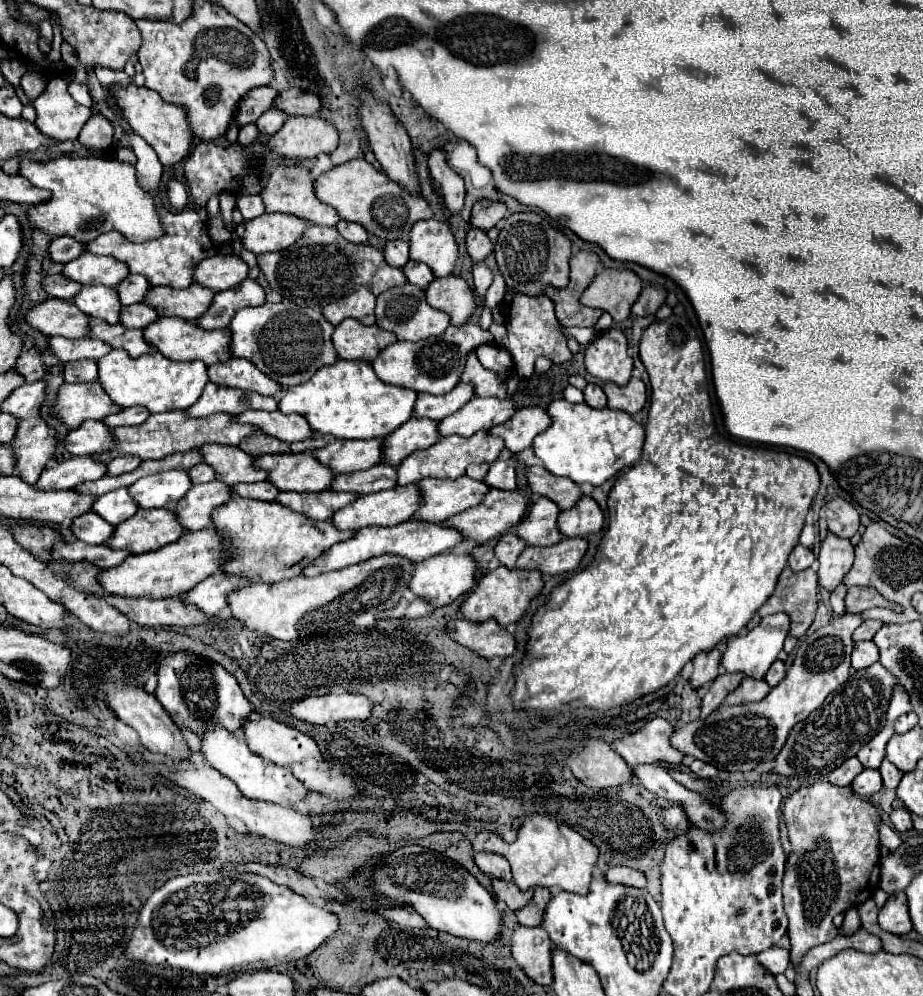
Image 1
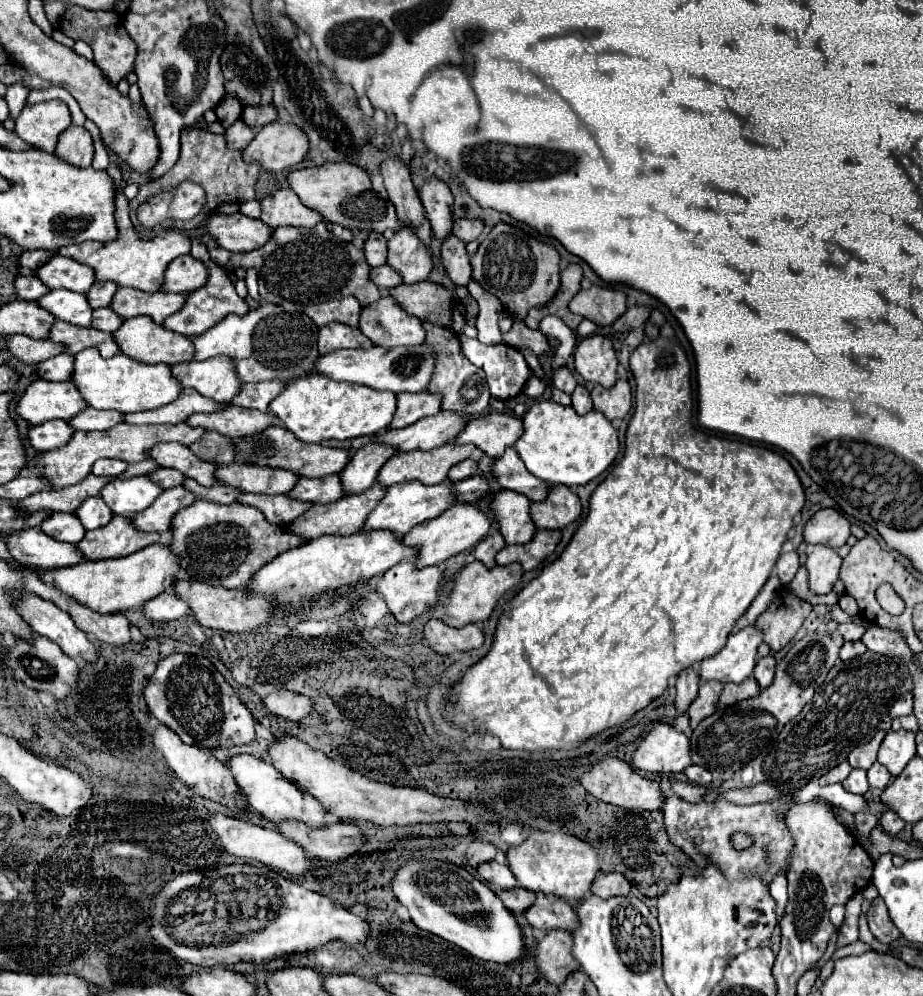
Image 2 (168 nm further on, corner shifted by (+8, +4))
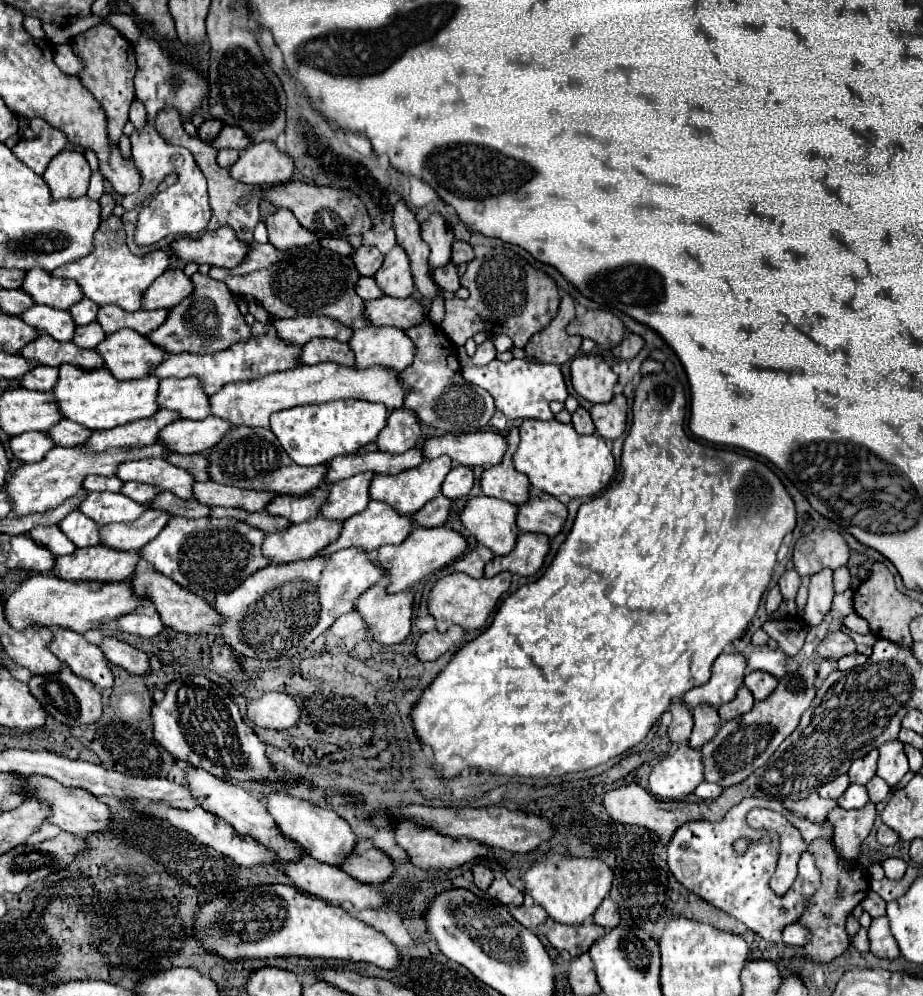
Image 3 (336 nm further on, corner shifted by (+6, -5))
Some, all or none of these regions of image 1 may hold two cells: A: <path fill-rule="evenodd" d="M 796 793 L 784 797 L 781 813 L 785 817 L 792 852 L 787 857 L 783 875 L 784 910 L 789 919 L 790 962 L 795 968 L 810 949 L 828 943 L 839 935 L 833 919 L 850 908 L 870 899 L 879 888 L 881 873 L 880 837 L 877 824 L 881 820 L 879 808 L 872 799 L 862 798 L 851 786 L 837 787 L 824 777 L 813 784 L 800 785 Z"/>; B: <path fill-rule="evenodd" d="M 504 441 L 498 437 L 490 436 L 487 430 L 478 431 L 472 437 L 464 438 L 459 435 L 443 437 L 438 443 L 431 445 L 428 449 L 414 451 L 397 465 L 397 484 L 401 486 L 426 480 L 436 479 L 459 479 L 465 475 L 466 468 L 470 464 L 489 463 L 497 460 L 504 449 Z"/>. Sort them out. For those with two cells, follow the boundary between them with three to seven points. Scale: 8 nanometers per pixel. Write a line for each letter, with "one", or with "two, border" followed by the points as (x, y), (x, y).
A: one
B: one

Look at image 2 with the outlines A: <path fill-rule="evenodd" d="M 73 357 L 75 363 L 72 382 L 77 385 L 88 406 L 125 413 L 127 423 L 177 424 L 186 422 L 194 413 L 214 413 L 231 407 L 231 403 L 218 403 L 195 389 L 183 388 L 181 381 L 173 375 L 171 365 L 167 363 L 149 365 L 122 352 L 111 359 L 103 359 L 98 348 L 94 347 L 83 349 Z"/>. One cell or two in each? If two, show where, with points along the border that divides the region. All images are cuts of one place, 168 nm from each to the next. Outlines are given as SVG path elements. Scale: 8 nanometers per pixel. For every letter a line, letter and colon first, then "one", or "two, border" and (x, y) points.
A: two, border (183, 388), (176, 400), (156, 408), (125, 414)

